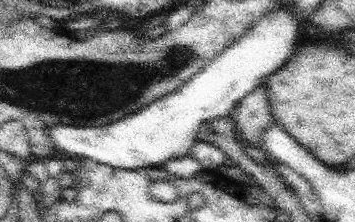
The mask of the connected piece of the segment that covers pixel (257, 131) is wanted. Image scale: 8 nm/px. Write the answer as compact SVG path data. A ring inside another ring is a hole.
M259 84L251 94L247 94L237 104L233 112L233 120L237 124L237 132L245 142L245 146L261 148L263 132L275 124L269 90L265 84Z

